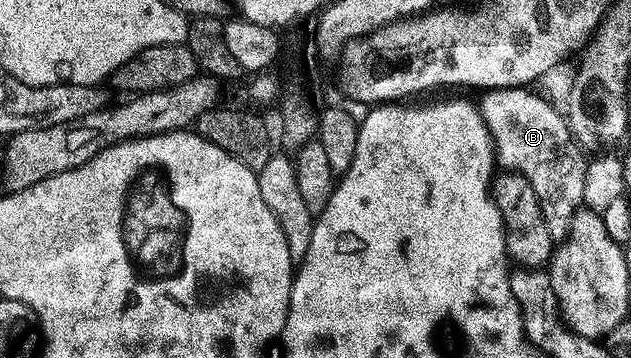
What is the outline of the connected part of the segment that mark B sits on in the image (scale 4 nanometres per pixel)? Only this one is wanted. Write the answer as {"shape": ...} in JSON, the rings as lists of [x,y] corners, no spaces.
{"shape":[[[522,86],[486,90],[479,95],[478,109],[492,137],[495,161],[505,162],[505,167],[530,180],[545,218],[568,220],[585,205],[583,184],[589,159],[580,151],[581,143],[573,137],[569,123],[534,91]]]}

